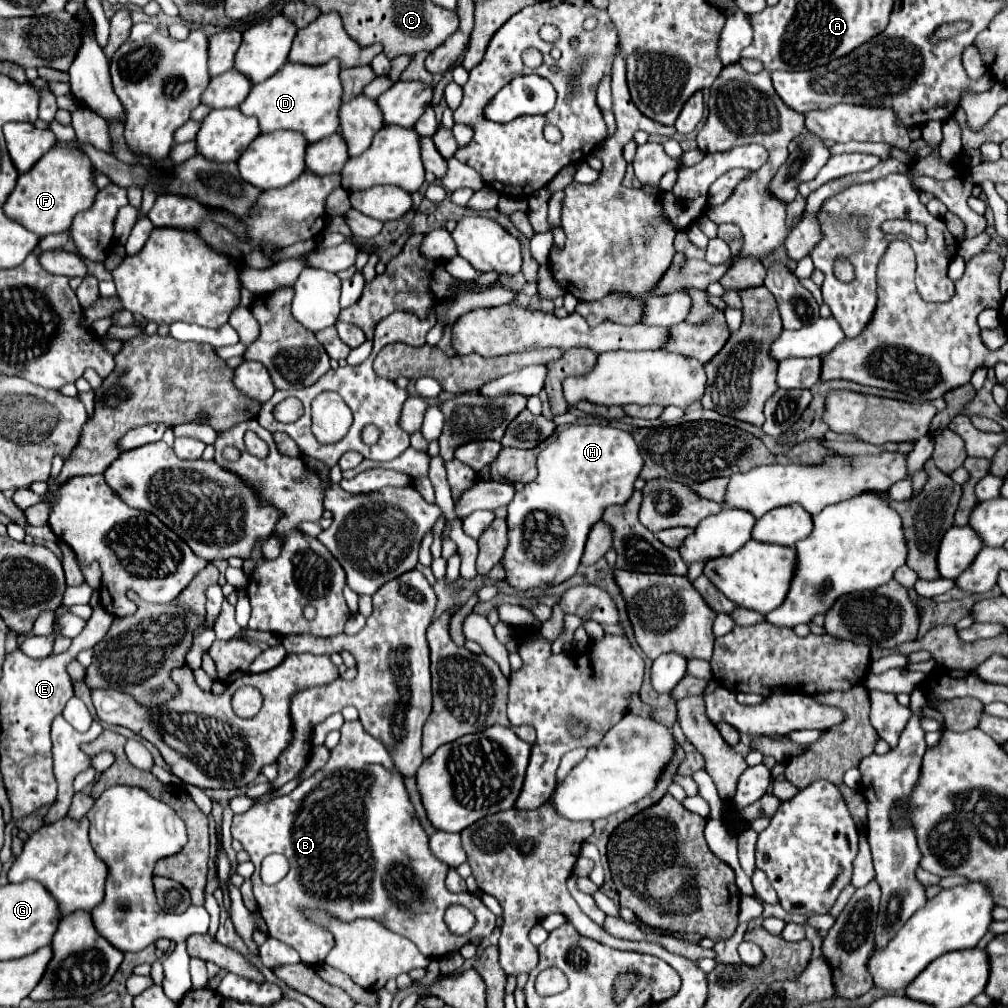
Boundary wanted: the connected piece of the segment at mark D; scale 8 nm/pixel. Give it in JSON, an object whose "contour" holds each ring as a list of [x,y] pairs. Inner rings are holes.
{"contour":[[[331,59],[325,65],[311,67],[301,63],[285,63],[269,81],[251,87],[239,111],[259,119],[261,133],[271,133],[279,129],[291,129],[301,133],[309,143],[329,137],[339,127],[339,107],[341,107],[341,83],[339,83],[339,61]]]}

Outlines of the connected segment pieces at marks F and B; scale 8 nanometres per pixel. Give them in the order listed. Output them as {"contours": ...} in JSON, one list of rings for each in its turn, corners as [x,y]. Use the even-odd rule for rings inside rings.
{"contours":[[[[61,147],[49,149],[41,157],[41,161],[33,165],[31,171],[19,175],[15,189],[9,193],[3,205],[5,215],[29,229],[31,233],[37,233],[39,237],[69,231],[73,217],[79,211],[89,209],[97,193],[97,187],[91,181],[91,169],[93,165],[89,157],[81,151],[69,151]]],[[[351,721],[341,727],[341,741],[331,751],[331,759],[323,769],[319,769],[313,777],[305,779],[291,793],[277,797],[269,803],[255,803],[249,811],[235,815],[231,833],[235,839],[241,841],[243,849],[249,853],[251,863],[255,865],[255,873],[251,877],[253,895],[269,927],[269,935],[293,947],[301,955],[303,963],[323,965],[327,953],[333,949],[333,935],[325,927],[309,921],[303,909],[321,907],[341,921],[371,917],[399,935],[403,935],[403,927],[409,921],[409,939],[429,959],[439,959],[445,953],[459,951],[461,945],[469,943],[475,937],[489,937],[495,929],[497,917],[483,905],[479,895],[451,893],[445,889],[445,875],[449,867],[435,859],[429,851],[429,837],[425,835],[419,819],[415,817],[403,779],[395,771],[387,749],[381,741],[373,739],[361,727],[359,721]],[[361,831],[365,833],[371,857],[375,861],[373,869],[369,869],[369,855],[361,855]],[[269,853],[283,853],[291,865],[289,873],[277,885],[263,885],[263,881],[259,879],[261,861]],[[451,903],[461,903],[475,913],[477,925],[467,935],[453,935],[443,923],[443,911]]]]}

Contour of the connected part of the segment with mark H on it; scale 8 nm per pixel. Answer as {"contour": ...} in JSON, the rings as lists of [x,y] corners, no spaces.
{"contour":[[[571,425],[561,431],[557,439],[551,439],[547,447],[537,457],[539,475],[535,481],[515,493],[513,501],[507,505],[507,525],[509,525],[509,545],[501,559],[505,569],[505,581],[515,591],[547,589],[559,585],[577,573],[585,539],[593,523],[601,519],[601,513],[609,505],[625,503],[633,493],[633,483],[643,467],[639,447],[631,433],[611,427],[611,425]]]}

